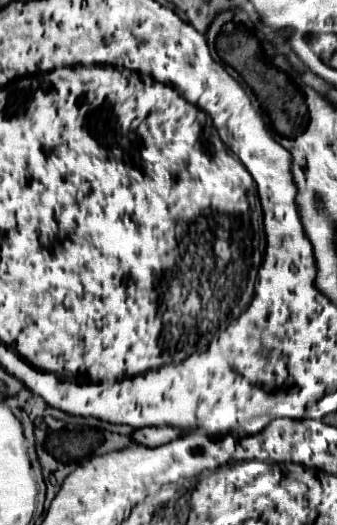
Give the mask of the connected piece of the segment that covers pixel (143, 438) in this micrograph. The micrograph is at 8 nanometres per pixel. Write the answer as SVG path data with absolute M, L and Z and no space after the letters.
M161 426L161 428L141 428L141 430L133 430L131 432L131 442L143 444L143 446L157 446L163 442L171 442L175 438L179 438L179 430L171 430L169 426Z

